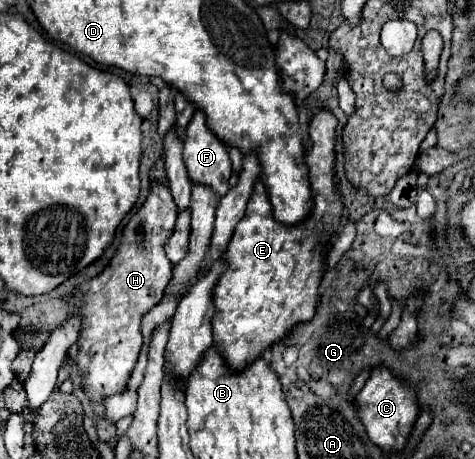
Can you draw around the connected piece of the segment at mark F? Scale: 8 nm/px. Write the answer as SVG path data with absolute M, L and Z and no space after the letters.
M200 109L194 113L194 117L184 133L184 163L186 163L190 181L210 185L218 195L224 195L228 191L228 179L232 173L228 145L210 131L210 127L206 125L206 117Z

